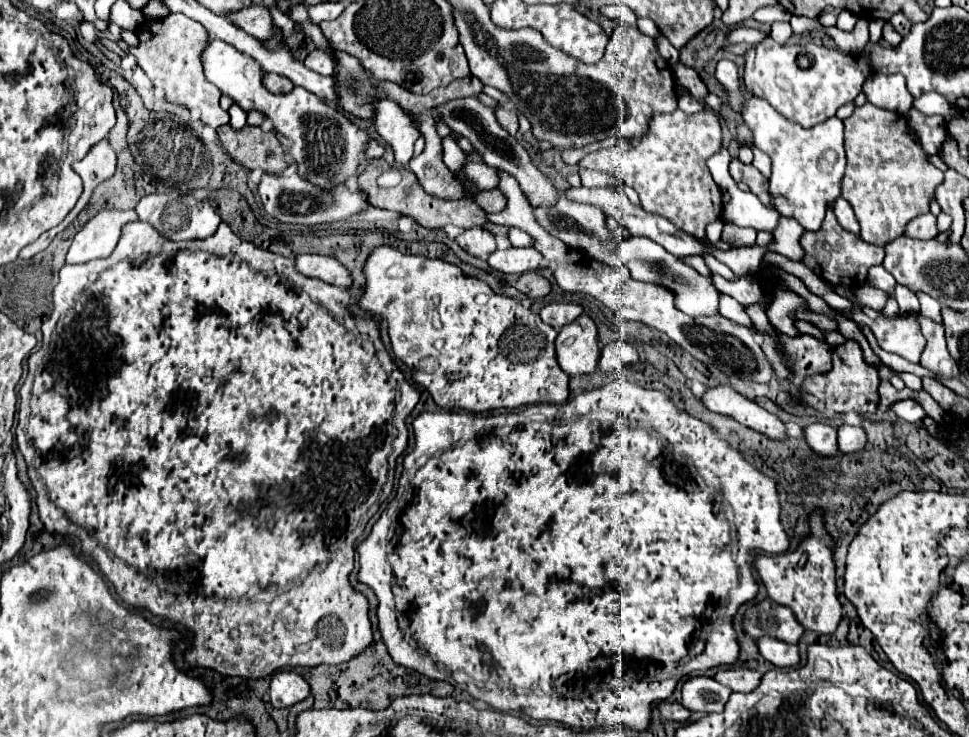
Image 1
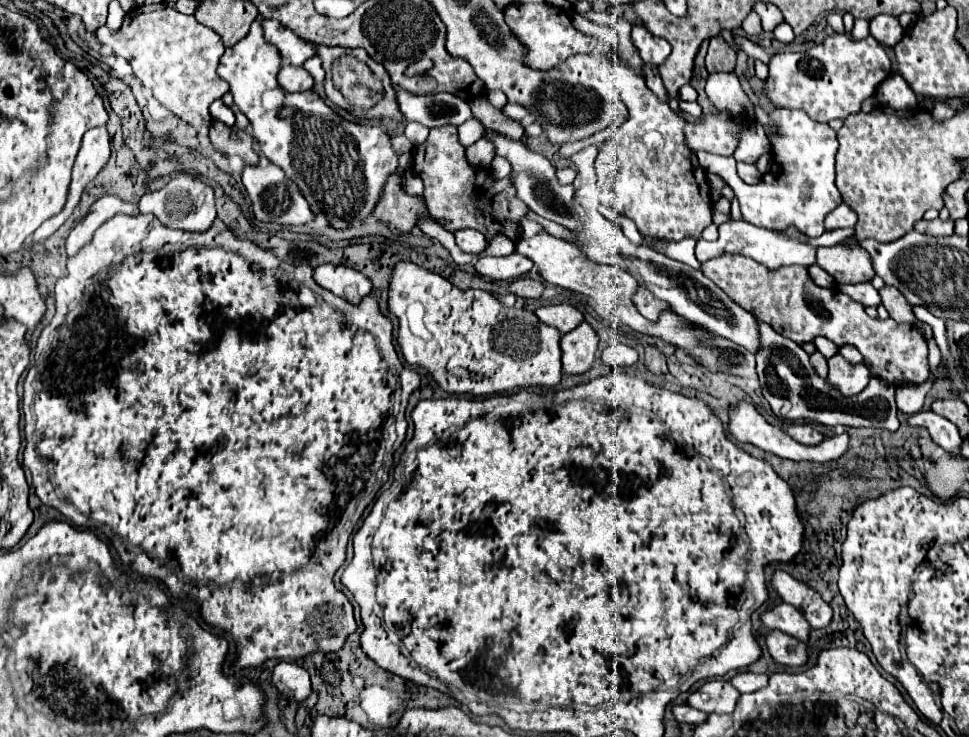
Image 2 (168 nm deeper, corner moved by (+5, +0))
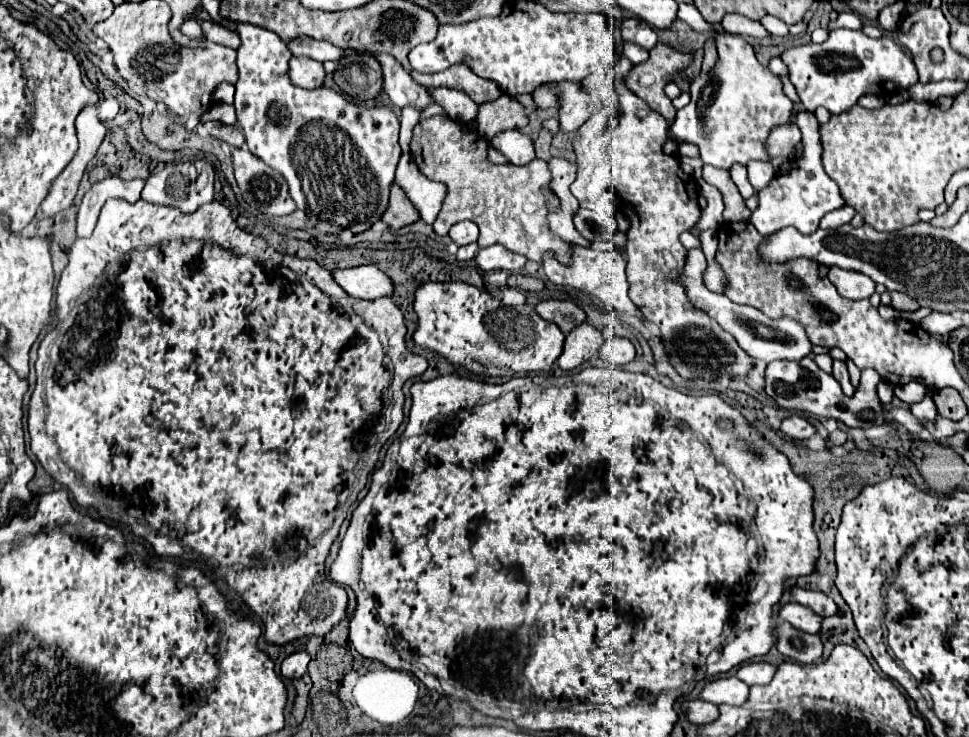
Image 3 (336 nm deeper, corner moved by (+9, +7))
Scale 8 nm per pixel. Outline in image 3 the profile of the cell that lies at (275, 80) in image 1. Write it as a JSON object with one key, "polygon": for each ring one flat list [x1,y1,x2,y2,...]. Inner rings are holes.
{"polygon":[[292,58,290,60,290,80,300,88,318,88,324,84,324,66,312,58]]}

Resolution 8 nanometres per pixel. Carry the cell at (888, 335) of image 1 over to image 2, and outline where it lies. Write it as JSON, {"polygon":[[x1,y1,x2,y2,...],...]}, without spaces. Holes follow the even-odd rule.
{"polygon":[[722,255,702,263,702,273,724,289,734,303,744,307,756,319,770,323,774,331,796,343,812,341,818,335,828,337,836,345,850,343,864,355,864,363,868,365,872,377,880,377,892,385,910,381,924,383,930,377,928,347,916,325,868,317,864,306,852,297,838,289,818,287,802,265,768,269,750,257]]}

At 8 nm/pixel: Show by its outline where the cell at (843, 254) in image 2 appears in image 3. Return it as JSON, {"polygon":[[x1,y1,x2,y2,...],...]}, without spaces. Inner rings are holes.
{"polygon":[[836,266,830,268,828,278,836,286,836,290,844,298,850,298,850,300,870,298,874,294,874,288,876,288,876,284,872,280,868,280,868,276,864,276,860,272,852,272,852,270,842,270]]}

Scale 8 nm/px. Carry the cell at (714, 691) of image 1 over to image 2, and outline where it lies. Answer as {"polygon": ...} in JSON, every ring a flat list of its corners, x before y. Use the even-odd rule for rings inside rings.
{"polygon":[[712,679,706,681,700,689,696,689,694,693,690,693,688,697,688,705,704,711,704,713,732,713,736,699,738,699,738,691,732,689,732,685,728,681,720,681,720,679]]}

